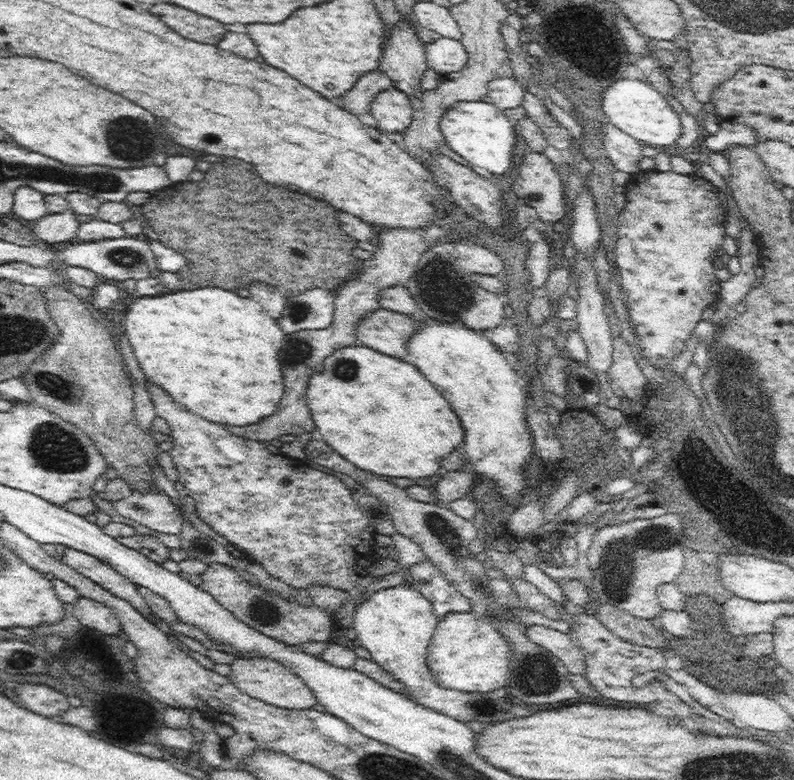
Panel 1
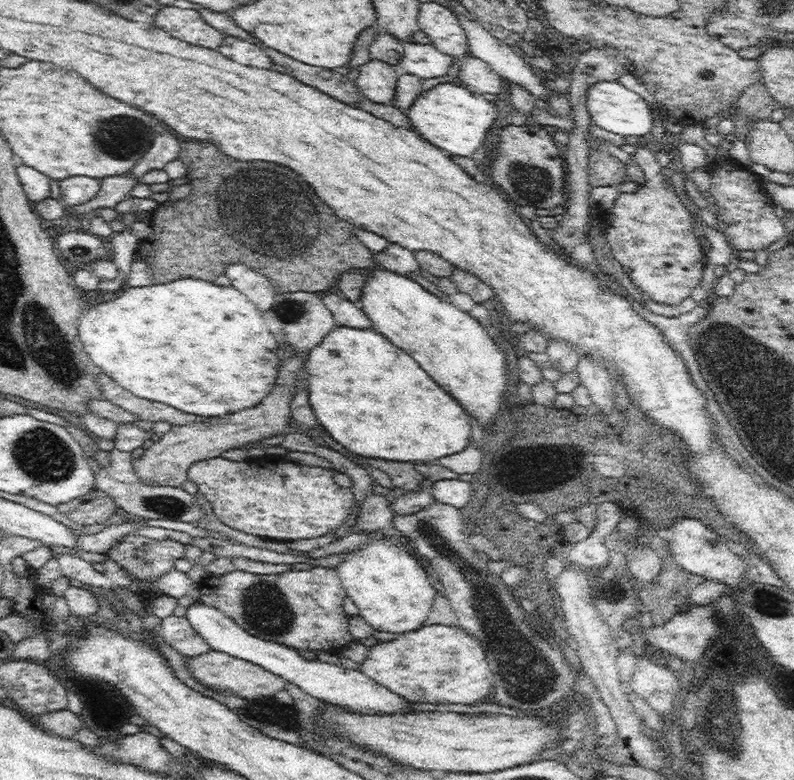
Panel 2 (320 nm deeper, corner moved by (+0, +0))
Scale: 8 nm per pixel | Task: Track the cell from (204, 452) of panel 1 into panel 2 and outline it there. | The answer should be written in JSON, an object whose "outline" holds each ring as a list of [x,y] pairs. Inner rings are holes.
{"outline":[[[265,454],[258,459],[245,459],[240,462],[222,457],[198,461],[188,468],[187,477],[196,483],[198,491],[212,504],[212,512],[224,524],[264,539],[286,542],[334,533],[352,512],[355,505],[354,494],[350,488],[340,487],[334,481],[333,471],[318,466],[292,463],[284,456]]]}

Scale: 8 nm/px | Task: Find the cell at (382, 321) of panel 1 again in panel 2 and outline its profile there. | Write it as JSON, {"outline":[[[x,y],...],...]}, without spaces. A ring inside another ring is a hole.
{"outline":[[[338,290],[323,293],[324,305],[332,313],[336,326],[372,330],[372,321],[366,317],[359,303],[352,302]]]}

